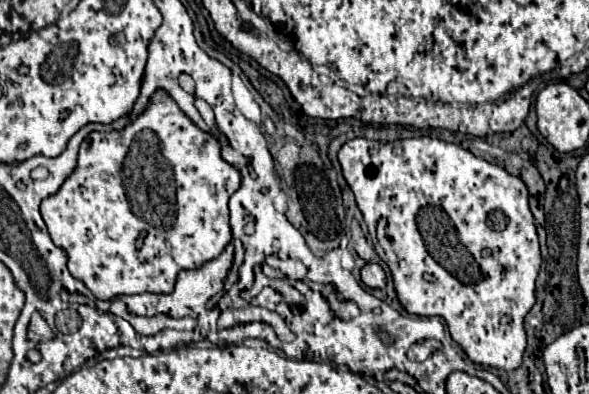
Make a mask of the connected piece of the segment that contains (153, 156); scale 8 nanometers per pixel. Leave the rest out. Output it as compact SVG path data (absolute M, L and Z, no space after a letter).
M154 93L150 107L130 125L126 125L122 131L112 131L112 133L90 133L82 145L80 145L80 155L78 155L78 165L74 173L64 181L62 189L54 197L46 197L40 205L40 213L46 221L48 233L54 241L56 247L64 249L68 255L68 271L80 279L98 299L112 299L116 295L138 295L138 293L170 293L176 275L182 269L194 269L200 267L202 263L218 257L222 249L230 243L230 225L228 225L228 197L240 187L240 177L238 171L220 157L220 145L218 139L200 131L182 111L180 107L166 97L166 93Z

